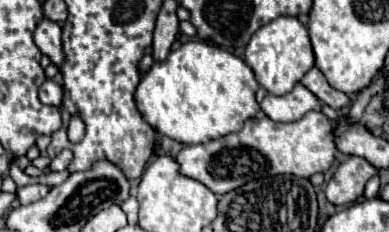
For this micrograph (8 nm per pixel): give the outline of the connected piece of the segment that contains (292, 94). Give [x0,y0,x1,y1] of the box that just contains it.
[261,83,321,123]

